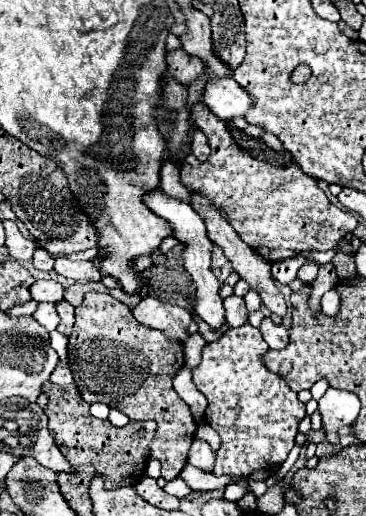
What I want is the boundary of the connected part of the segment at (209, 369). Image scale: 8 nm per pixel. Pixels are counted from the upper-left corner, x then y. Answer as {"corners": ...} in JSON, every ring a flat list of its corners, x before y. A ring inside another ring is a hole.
{"corners":[[245,322,239,328,229,328,221,342,211,342,203,350,203,360,197,368,193,368,193,382,195,386,205,394,209,400,205,418,213,426,213,430,221,436,221,448,217,452,215,462,215,476,249,476,255,470,267,470,273,466,279,466,287,460,291,448,295,446,295,436,301,418,305,416,305,404,299,402,297,392,293,392,285,378,279,378,279,374,267,370,263,362,263,354,269,350,267,342,263,342,263,336,259,328,253,328,249,322]]}

